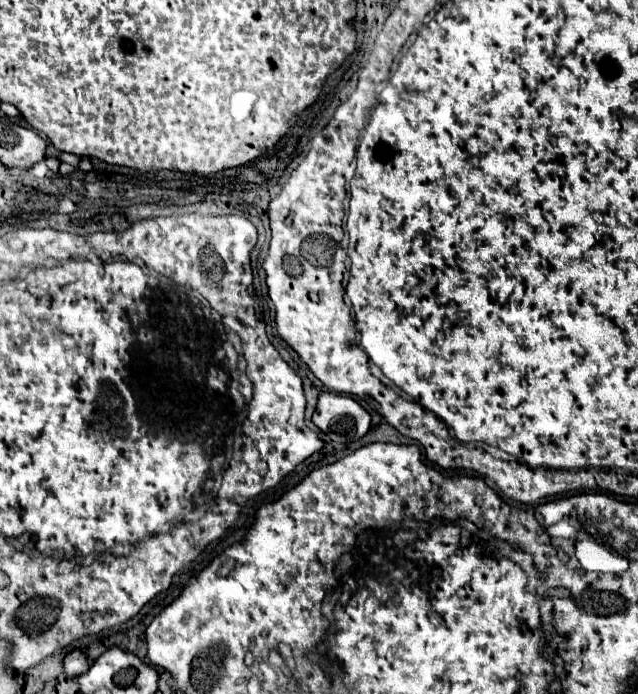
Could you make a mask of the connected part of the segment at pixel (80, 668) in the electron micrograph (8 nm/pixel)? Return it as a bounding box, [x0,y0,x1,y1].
[63,650,89,678]

